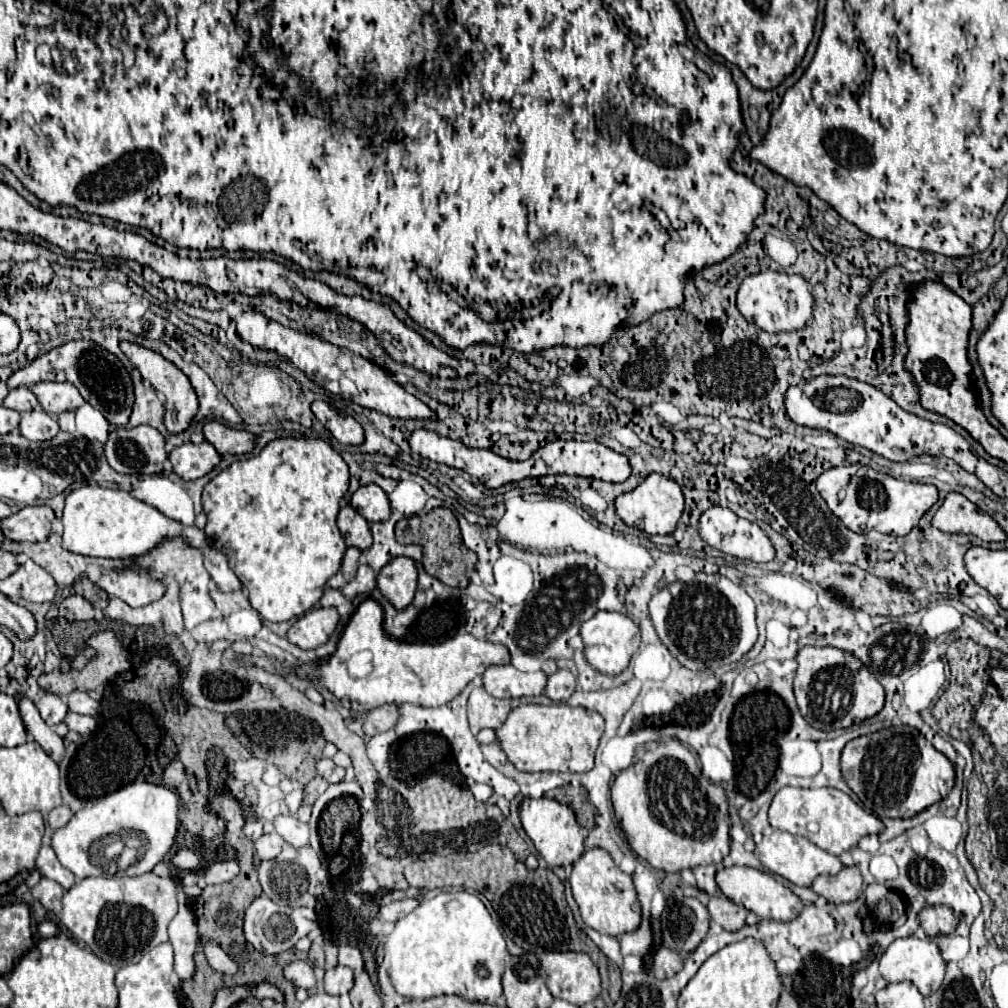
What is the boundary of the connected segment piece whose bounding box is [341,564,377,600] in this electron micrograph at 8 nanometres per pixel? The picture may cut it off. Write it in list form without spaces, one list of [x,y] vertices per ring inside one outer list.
[[[363,564],[363,566],[359,566],[355,578],[353,578],[347,586],[341,588],[341,594],[343,594],[345,598],[353,600],[353,598],[359,596],[359,594],[369,594],[369,592],[373,592],[375,586],[377,586],[377,584],[375,584],[375,572],[373,572],[367,564]]]

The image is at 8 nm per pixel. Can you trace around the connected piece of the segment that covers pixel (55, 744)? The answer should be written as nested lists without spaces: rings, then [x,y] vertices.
[[[21,696],[19,698],[19,714],[21,714],[21,720],[25,724],[25,730],[27,730],[27,736],[33,738],[55,762],[61,762],[63,754],[65,754],[65,748],[63,748],[63,738],[55,734],[53,728],[49,728],[41,716],[39,716],[39,710],[37,706]]]

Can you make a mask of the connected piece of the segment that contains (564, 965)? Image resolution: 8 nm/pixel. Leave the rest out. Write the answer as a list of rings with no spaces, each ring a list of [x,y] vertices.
[[[549,952],[541,956],[541,966],[555,998],[583,1006],[601,994],[599,970],[583,952]]]

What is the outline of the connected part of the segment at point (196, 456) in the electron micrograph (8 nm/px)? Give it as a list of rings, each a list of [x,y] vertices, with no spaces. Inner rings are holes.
[[[187,442],[175,448],[169,454],[169,460],[173,464],[173,470],[183,480],[195,480],[209,474],[221,462],[221,454],[209,442],[203,442],[203,444]]]

